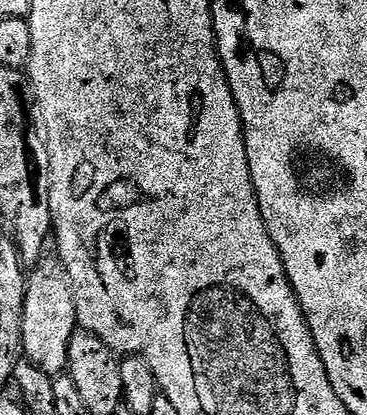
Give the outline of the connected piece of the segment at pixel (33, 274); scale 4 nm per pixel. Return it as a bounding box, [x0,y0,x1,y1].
[21,258,75,378]

